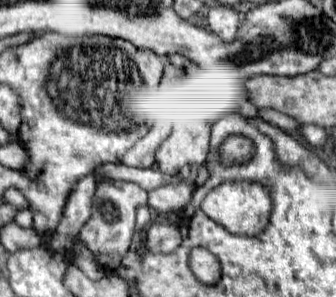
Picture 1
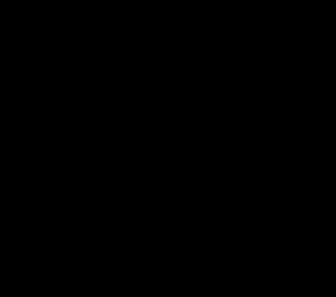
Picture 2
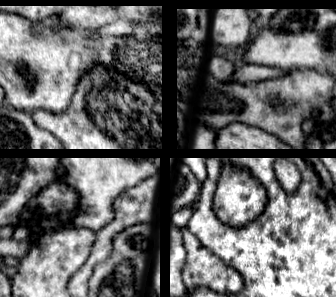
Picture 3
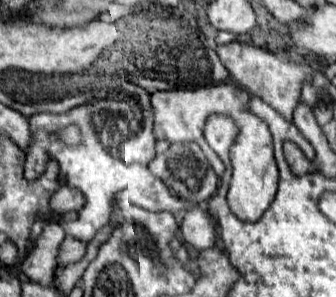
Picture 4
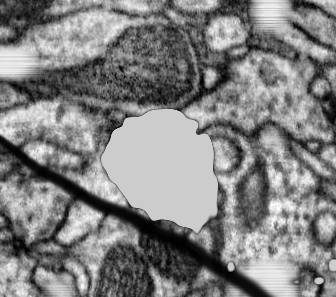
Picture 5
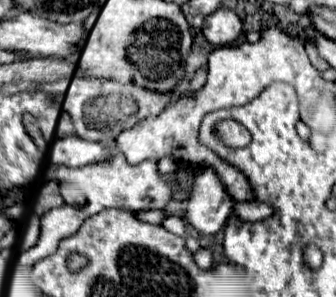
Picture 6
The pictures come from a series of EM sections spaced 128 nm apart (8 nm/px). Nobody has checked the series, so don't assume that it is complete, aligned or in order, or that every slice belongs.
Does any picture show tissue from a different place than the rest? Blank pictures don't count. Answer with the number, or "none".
none

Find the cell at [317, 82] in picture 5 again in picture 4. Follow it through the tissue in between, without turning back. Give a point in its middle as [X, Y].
[309, 95]

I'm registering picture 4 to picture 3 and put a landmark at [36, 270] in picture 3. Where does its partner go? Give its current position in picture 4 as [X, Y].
[40, 271]

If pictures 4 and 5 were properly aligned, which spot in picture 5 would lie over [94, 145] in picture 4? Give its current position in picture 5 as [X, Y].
[90, 145]

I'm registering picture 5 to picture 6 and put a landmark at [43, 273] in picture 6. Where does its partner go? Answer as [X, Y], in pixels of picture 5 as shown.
[64, 260]

